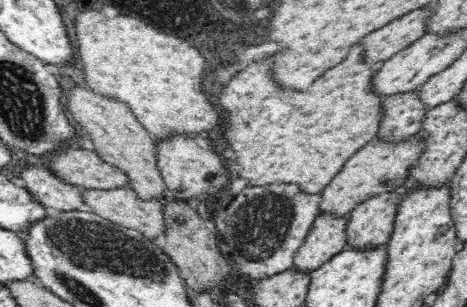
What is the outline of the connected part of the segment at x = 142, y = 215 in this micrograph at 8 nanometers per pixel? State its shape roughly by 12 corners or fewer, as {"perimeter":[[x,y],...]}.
{"perimeter":[[130,186],[82,188],[87,210],[150,239],[164,234],[164,206]]}

